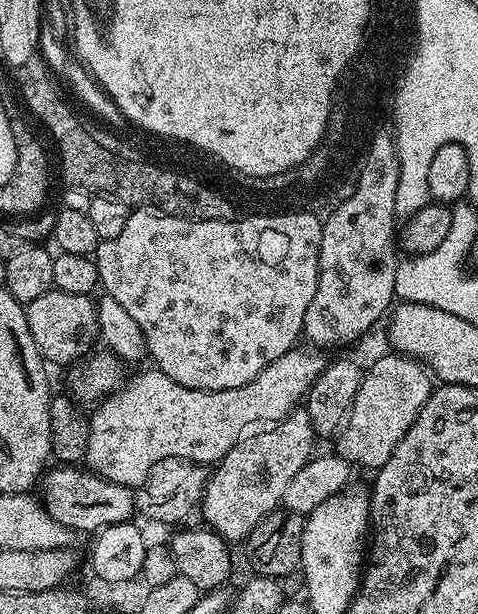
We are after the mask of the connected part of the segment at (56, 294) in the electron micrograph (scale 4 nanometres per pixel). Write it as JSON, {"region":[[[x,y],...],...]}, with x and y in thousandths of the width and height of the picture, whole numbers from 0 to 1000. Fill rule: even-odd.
{"region":[[[115,467],[54,498],[63,546],[71,546],[71,559],[94,590],[142,598],[195,573],[199,562],[192,560],[209,549],[201,503],[203,492],[190,482],[146,480],[146,474]]]}

